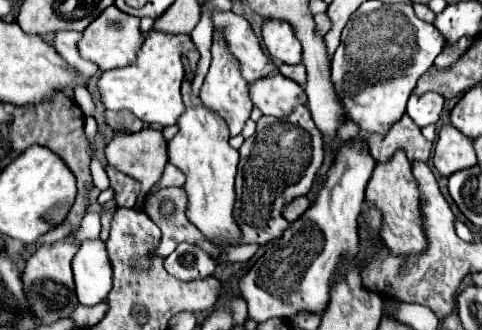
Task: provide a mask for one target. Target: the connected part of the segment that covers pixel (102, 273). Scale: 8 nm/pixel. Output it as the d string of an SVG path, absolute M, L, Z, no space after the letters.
M102 239L82 241L72 261L76 297L82 305L98 305L112 289L112 267Z

